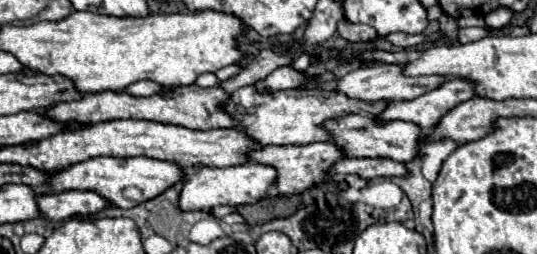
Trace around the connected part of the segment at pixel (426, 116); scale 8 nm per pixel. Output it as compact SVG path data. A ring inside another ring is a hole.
M449 79L441 87L427 91L419 95L417 99L403 99L403 101L391 101L377 119L381 123L389 121L409 121L423 129L423 133L431 131L439 119L453 109L455 105L475 97L473 83L467 79Z

